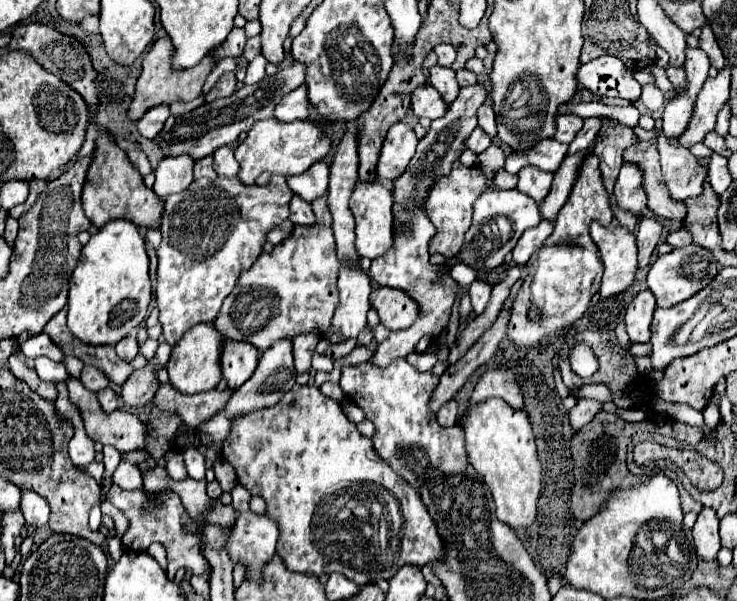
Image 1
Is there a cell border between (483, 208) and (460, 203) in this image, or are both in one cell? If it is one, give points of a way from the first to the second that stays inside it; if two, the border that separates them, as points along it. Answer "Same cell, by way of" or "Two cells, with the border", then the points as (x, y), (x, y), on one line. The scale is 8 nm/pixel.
Two cells, with the border (447, 261), (462, 248), (463, 237), (471, 226), (474, 202), (491, 185)

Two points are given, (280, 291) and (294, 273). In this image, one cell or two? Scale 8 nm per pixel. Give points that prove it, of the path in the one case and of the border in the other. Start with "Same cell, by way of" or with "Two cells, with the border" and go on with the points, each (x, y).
Same cell, by way of (282, 279)

